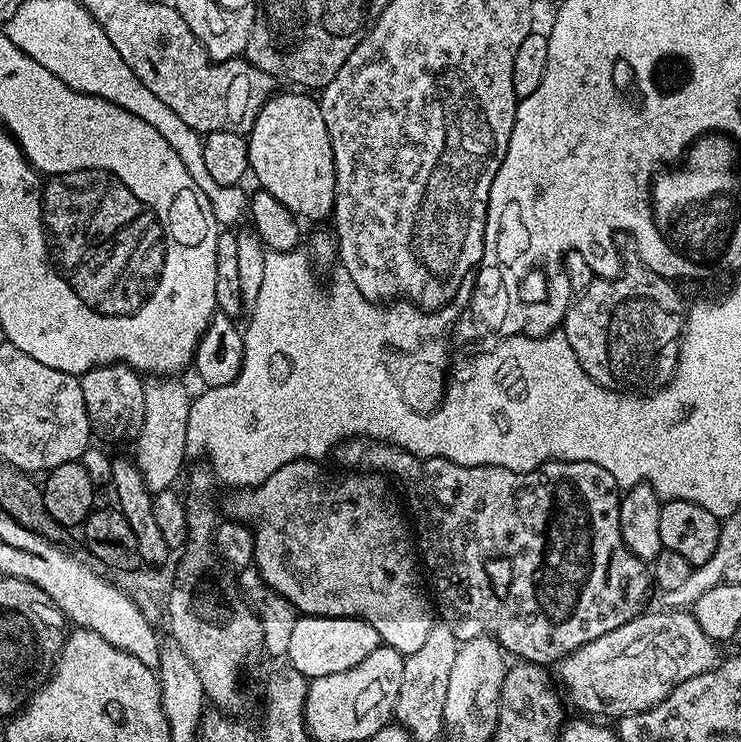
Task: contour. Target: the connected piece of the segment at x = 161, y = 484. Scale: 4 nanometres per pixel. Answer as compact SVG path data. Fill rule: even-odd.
M152 378L144 385L146 394L146 414L142 422L142 430L136 436L134 447L136 468L144 476L144 485L155 494L172 488L184 468L184 460L188 456L186 450L186 418L190 395L179 384L176 378Z

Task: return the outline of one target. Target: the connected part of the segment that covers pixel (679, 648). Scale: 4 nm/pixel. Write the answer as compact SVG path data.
M664 610L668 612L643 612L639 616L631 619L630 622L624 623L622 626L618 626L618 629L608 631L602 635L601 638L595 639L594 642L587 643L586 646L582 646L578 651L572 651L568 656L564 656L561 661L557 663L556 673L557 679L561 680L563 686L566 688L574 705L578 706L582 711L581 713L604 718L600 716L608 716L613 720L619 720L623 716L629 716L632 713L638 713L642 710L650 709L657 705L658 702L664 701L666 697L684 681L688 681L692 677L696 677L700 673L708 672L709 669L716 666L719 661L720 654L718 654L717 643L712 641L708 635L704 634L701 626L699 626L697 620L693 618L690 612L684 610Z

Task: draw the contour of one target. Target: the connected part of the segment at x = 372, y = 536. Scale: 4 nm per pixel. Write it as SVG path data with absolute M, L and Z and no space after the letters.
M295 460L286 466L282 466L282 470L274 470L274 474L270 474L270 478L266 478L264 484L260 484L256 488L241 488L232 492L231 519L247 526L254 526L254 567L260 571L260 576L264 579L265 585L274 589L278 594L285 596L296 607L297 613L306 616L359 616L360 619L370 622L370 626L374 626L374 630L378 630L381 641L387 647L398 650L404 656L414 654L414 650L418 650L422 646L422 641L430 634L434 623L434 608L430 603L425 581L422 579L422 568L418 563L418 552L414 547L414 540L410 535L410 528L406 523L406 516L401 505L398 500L398 505L396 505L395 498L388 493L387 482L389 483L389 481L383 475L336 476L331 480L319 468L320 466L315 460Z

